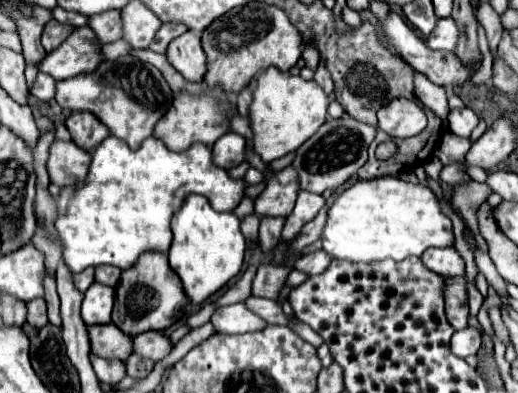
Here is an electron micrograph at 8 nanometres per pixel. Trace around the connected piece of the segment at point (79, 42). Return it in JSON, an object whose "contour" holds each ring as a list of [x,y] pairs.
{"contour":[[[78,27],[70,37],[40,61],[40,71],[52,75],[56,81],[70,79],[78,73],[90,73],[102,61],[100,45],[88,27]]]}

